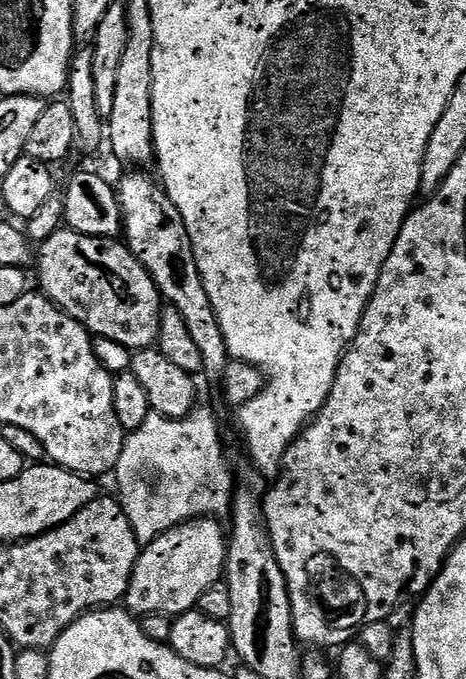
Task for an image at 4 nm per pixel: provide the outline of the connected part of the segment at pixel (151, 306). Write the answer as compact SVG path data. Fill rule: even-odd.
M61 230L39 245L38 264L39 260L39 291L66 314L73 316L83 328L92 333L93 337L110 338L130 350L151 348L159 341L162 297L150 274L140 265L127 243L116 238L107 240L71 230Z

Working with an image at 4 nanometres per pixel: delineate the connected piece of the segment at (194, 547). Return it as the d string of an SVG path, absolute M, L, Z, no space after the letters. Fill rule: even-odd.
M216 518L188 520L177 528L163 532L158 538L154 538L154 542L143 545L132 571L128 592L123 599L128 611L140 618L146 616L175 618L184 612L193 611L199 605L202 594L206 594L210 586L221 583L224 576L224 564L228 560L228 542L225 529L223 532L220 524L221 521Z

